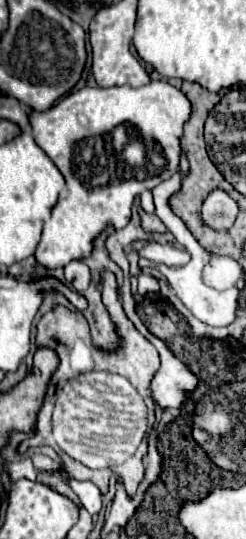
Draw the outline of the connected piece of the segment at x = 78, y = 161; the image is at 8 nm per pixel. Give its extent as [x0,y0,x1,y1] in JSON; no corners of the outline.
[28,80,190,270]

